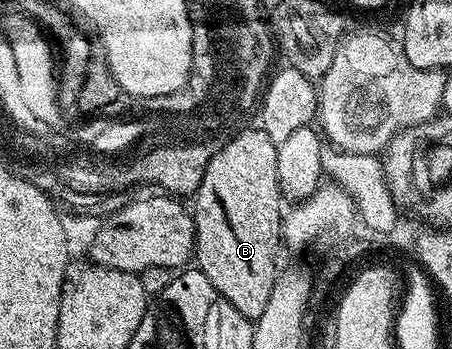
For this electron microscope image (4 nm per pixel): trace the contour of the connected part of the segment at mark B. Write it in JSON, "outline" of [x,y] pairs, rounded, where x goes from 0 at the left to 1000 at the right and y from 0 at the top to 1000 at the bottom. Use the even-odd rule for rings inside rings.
{"outline":[[[575,367],[540,372],[518,381],[507,407],[476,436],[467,470],[458,470],[458,493],[449,493],[449,516],[425,570],[427,590],[423,579],[423,610],[434,771],[445,774],[542,911],[564,917],[582,905],[582,883],[591,883],[591,860],[600,860],[600,825],[613,811],[613,725],[626,716],[626,559],[613,490],[613,410]]]}

